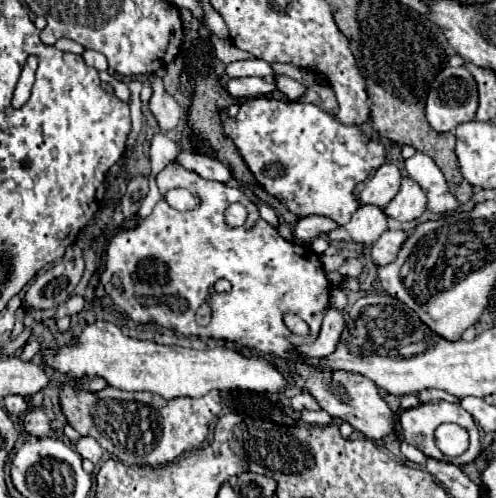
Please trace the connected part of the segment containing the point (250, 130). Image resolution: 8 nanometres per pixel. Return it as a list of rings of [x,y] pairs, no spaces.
[[[250,98],[240,106],[240,112],[236,118],[228,118],[226,112],[220,112],[224,132],[232,138],[236,148],[240,150],[242,158],[246,160],[248,168],[252,170],[256,182],[274,198],[278,198],[282,204],[288,206],[292,214],[298,218],[306,218],[312,214],[326,216],[334,220],[338,226],[344,226],[348,218],[348,206],[350,210],[356,206],[354,202],[354,188],[362,184],[380,164],[386,164],[386,148],[380,142],[370,140],[356,124],[346,126],[340,124],[332,114],[320,110],[314,104],[304,102],[282,102],[274,98]]]

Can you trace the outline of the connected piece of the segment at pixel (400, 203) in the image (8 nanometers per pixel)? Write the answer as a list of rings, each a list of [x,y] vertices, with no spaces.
[[[402,178],[402,188],[394,196],[394,200],[384,208],[384,214],[398,222],[410,222],[420,218],[424,210],[426,210],[426,196],[422,188],[412,178]]]

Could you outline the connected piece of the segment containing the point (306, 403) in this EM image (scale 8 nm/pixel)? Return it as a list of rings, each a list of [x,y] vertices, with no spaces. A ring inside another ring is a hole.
[[[302,392],[302,394],[294,396],[290,402],[292,402],[292,408],[294,408],[296,412],[300,412],[300,410],[320,410],[320,404],[318,404],[316,398],[314,398],[312,394],[308,394],[308,392]]]

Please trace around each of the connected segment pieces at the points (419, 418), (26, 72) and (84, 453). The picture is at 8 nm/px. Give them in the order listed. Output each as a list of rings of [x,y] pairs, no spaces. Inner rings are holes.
[[[436,402],[436,404],[420,404],[418,408],[404,410],[404,412],[400,414],[400,426],[402,426],[402,430],[404,430],[404,438],[406,438],[406,442],[412,444],[412,446],[416,446],[420,452],[424,452],[424,454],[430,456],[430,458],[436,458],[436,460],[442,460],[442,462],[452,462],[452,464],[462,466],[462,464],[472,462],[472,460],[480,454],[480,440],[478,440],[478,428],[476,428],[476,424],[474,424],[474,418],[472,418],[462,406],[458,406],[458,404]],[[442,422],[454,422],[454,424],[460,424],[462,428],[468,430],[470,446],[468,446],[468,450],[466,450],[462,456],[450,458],[450,456],[438,452],[438,448],[436,448],[436,444],[434,444],[434,430],[436,430],[436,426],[442,424]]]
[[[28,58],[26,60],[26,66],[22,70],[22,76],[20,76],[20,82],[18,82],[16,90],[14,90],[14,98],[12,98],[12,106],[14,108],[22,108],[26,104],[26,100],[30,98],[30,90],[32,90],[32,84],[34,84],[36,66],[38,66],[36,58]]]
[[[90,436],[80,438],[80,440],[76,442],[76,450],[80,452],[80,456],[82,456],[82,458],[92,460],[94,464],[98,464],[98,462],[100,462],[100,458],[102,458],[102,454],[104,454],[104,450],[100,448],[100,444],[98,444],[94,438],[90,438]]]

